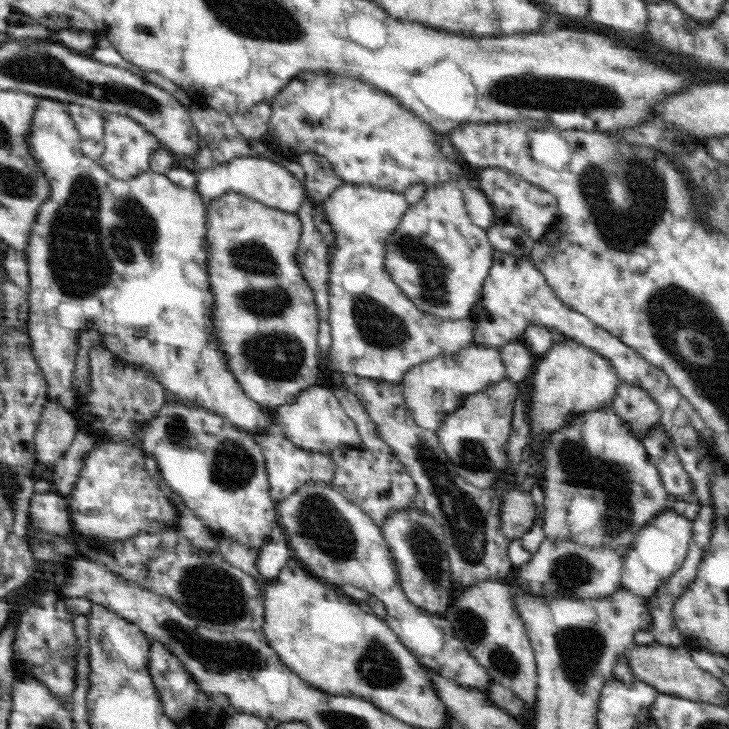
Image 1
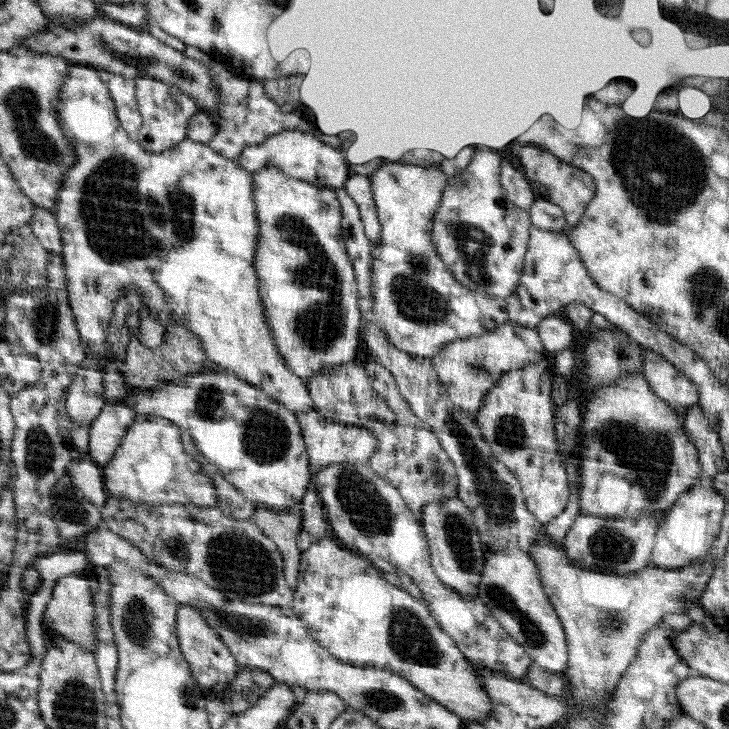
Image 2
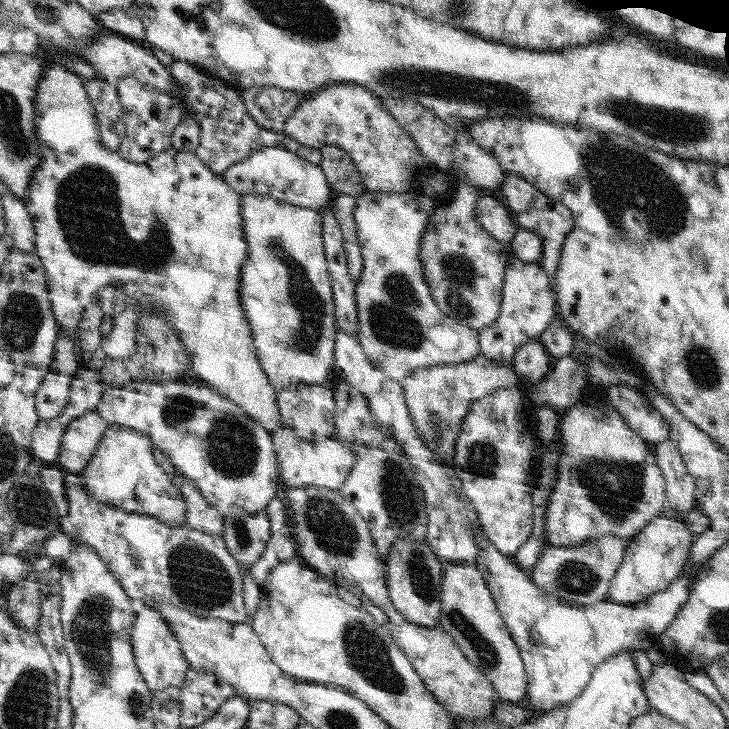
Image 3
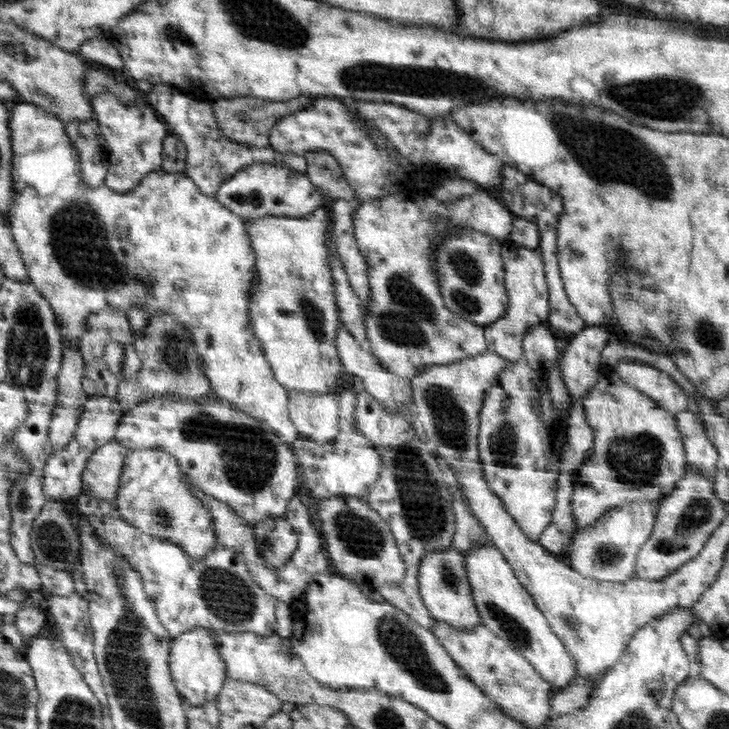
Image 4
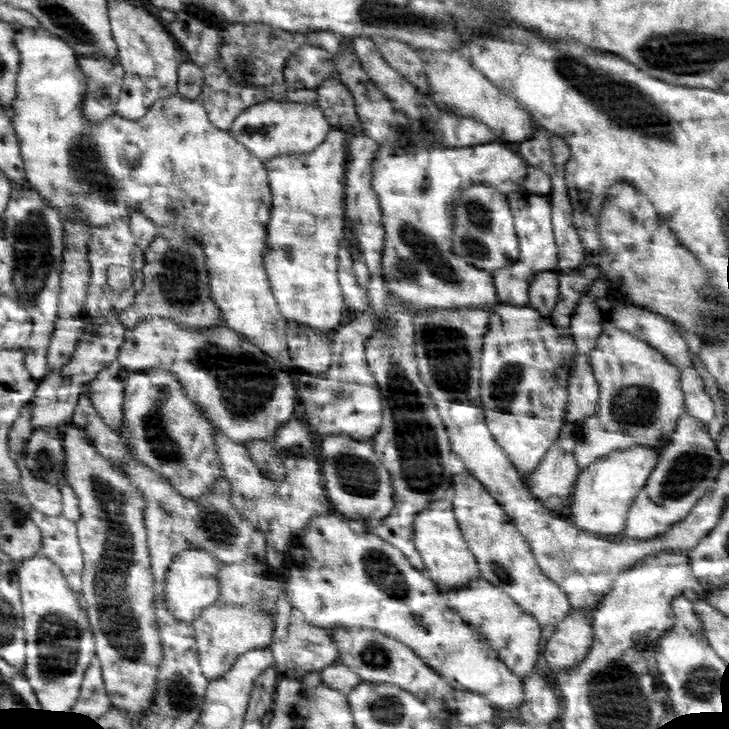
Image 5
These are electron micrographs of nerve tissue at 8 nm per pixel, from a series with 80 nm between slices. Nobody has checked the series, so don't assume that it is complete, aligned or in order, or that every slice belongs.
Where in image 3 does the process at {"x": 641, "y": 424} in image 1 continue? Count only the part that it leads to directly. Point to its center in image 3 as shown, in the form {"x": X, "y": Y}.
{"x": 648, "y": 423}

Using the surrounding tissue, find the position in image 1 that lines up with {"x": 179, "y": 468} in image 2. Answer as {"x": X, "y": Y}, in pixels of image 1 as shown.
{"x": 148, "y": 498}

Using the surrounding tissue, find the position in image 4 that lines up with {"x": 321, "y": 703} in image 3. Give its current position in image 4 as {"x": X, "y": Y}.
{"x": 362, "y": 708}

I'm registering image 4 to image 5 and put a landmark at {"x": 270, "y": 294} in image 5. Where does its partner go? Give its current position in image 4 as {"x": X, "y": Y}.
{"x": 268, "y": 361}

